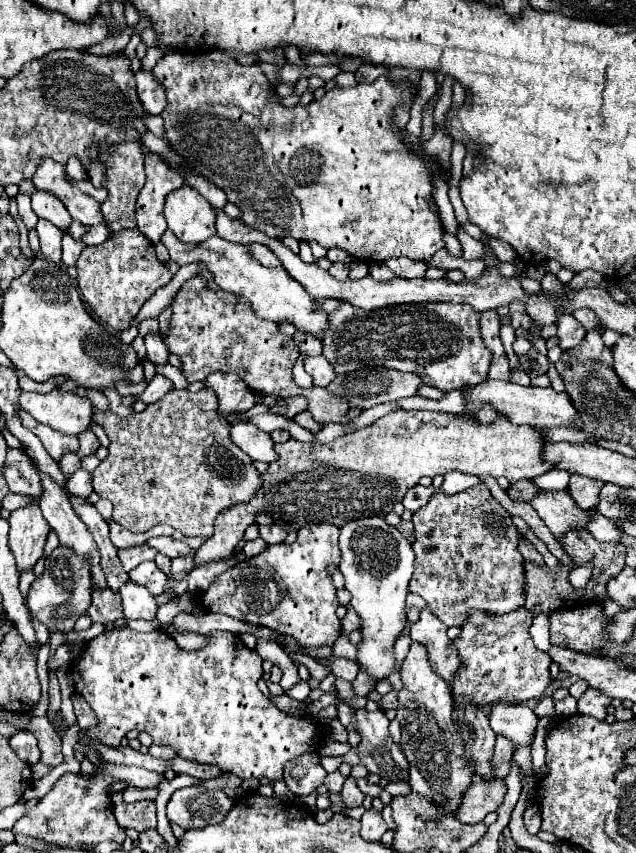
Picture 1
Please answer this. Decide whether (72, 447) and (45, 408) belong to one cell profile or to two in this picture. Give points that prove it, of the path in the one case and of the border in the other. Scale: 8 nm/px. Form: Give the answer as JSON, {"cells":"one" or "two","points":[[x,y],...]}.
{"cells":"two","points":[[21,408],[25,412],[30,413],[41,424],[49,425],[52,429],[60,431],[64,435],[78,436]]}

